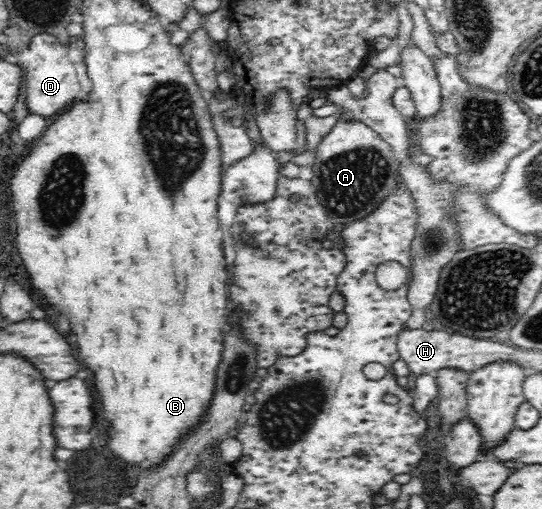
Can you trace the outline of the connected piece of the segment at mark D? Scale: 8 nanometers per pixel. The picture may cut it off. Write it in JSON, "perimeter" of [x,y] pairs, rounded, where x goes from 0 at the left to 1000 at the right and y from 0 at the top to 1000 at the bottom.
{"perimeter":[[[96,63],[63,67],[52,102],[44,102],[44,138],[48,138],[48,181],[52,181],[52,212],[77,228],[100,228],[111,216],[125,212],[148,181],[140,134],[129,122],[118,86]]]}

